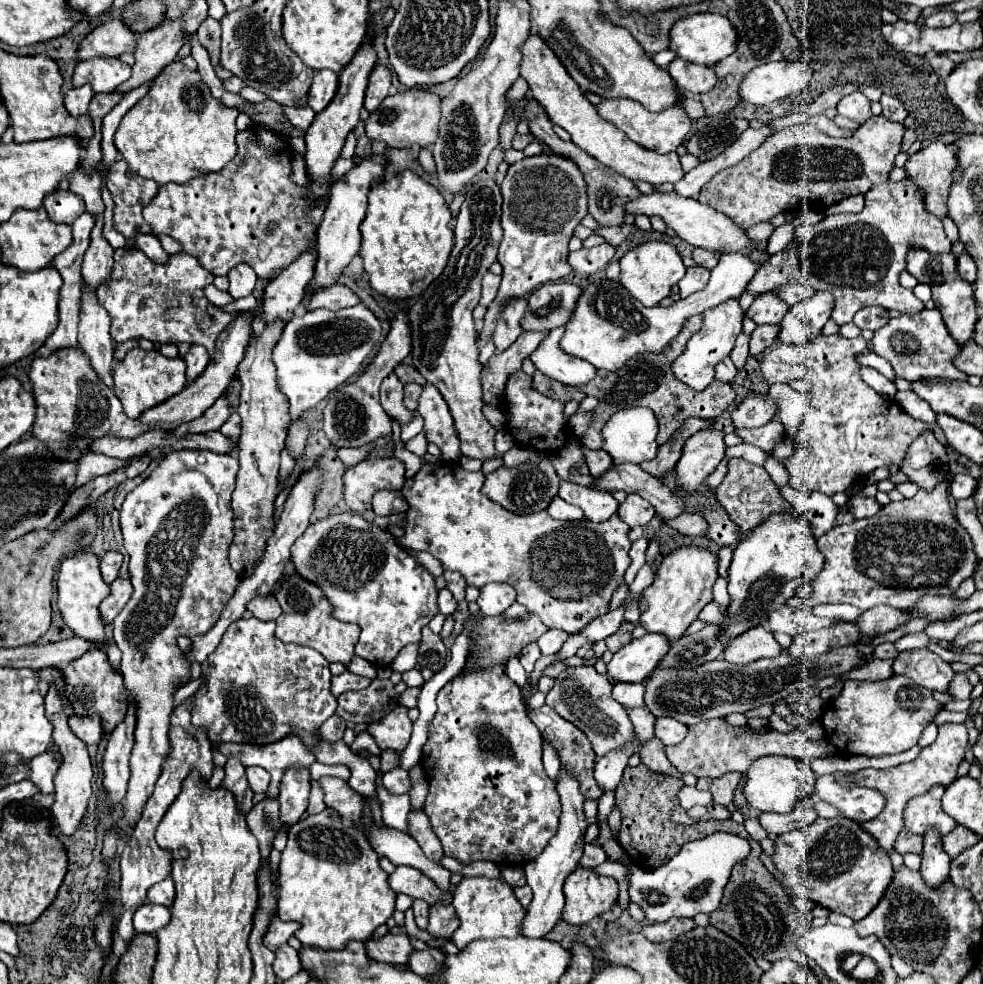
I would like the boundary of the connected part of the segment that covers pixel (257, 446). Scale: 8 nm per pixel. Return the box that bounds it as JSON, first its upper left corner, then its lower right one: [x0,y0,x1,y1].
[229,322,289,578]

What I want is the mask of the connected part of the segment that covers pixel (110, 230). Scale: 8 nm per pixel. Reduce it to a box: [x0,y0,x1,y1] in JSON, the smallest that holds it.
[103,186,126,249]

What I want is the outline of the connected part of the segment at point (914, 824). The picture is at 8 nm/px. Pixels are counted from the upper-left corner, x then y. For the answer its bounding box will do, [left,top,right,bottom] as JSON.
[905,786,955,834]

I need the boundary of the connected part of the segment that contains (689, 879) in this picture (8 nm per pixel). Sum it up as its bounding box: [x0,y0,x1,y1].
[629,832,749,924]

